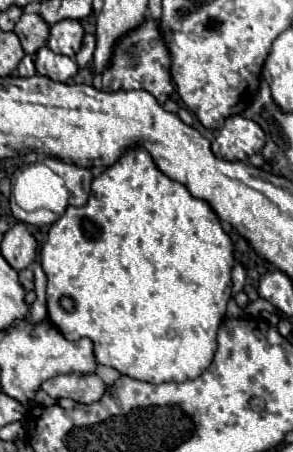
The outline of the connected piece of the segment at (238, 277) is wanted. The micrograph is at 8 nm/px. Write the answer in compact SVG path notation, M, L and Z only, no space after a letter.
M237 263L232 271L232 297L243 290L245 280L246 270L242 264Z

